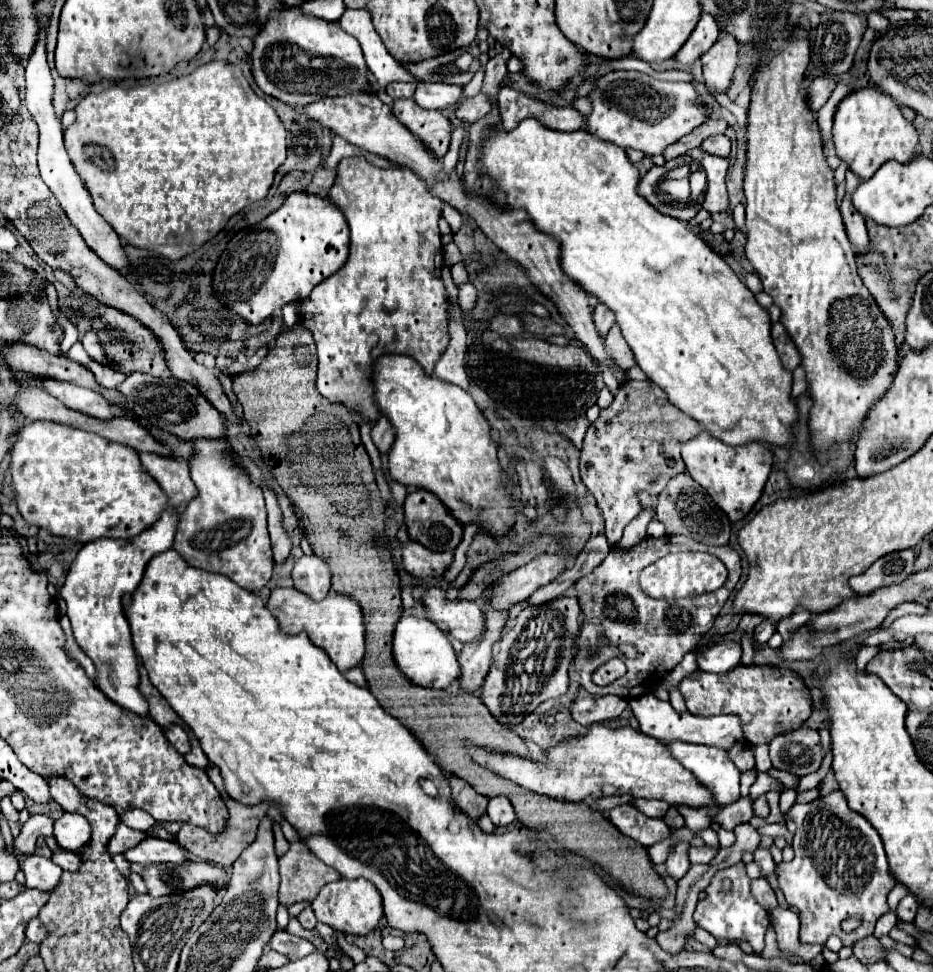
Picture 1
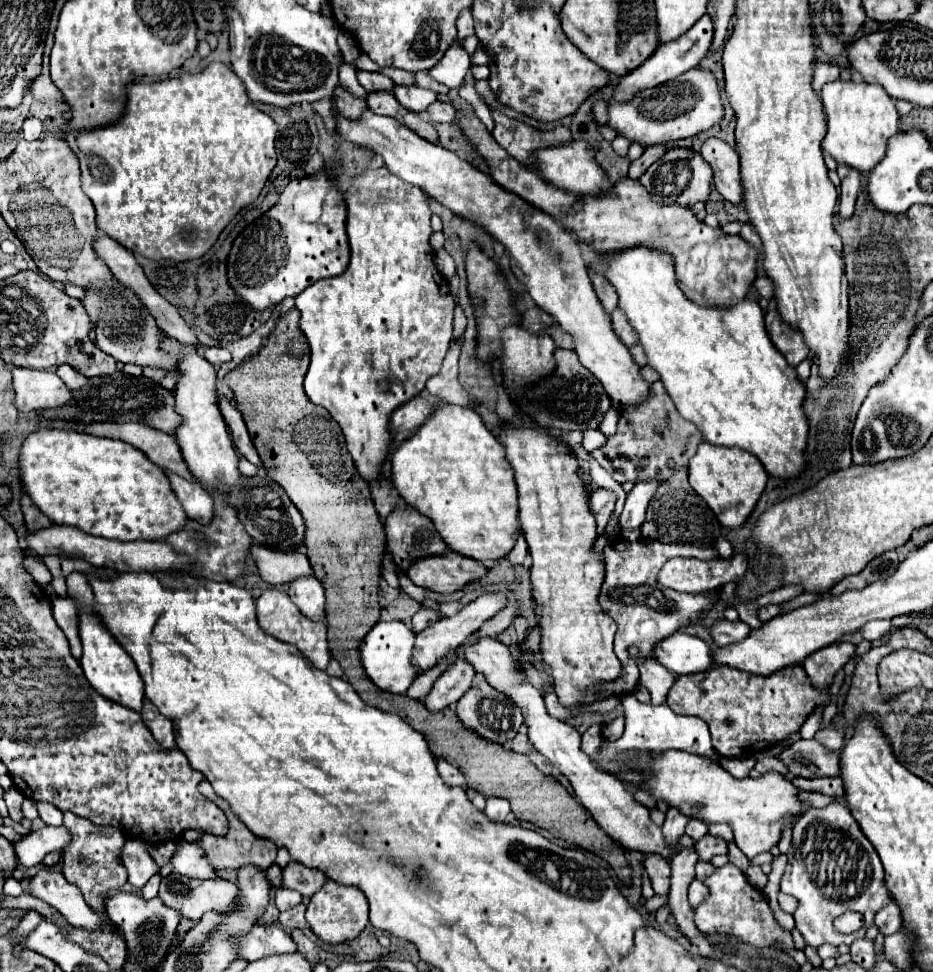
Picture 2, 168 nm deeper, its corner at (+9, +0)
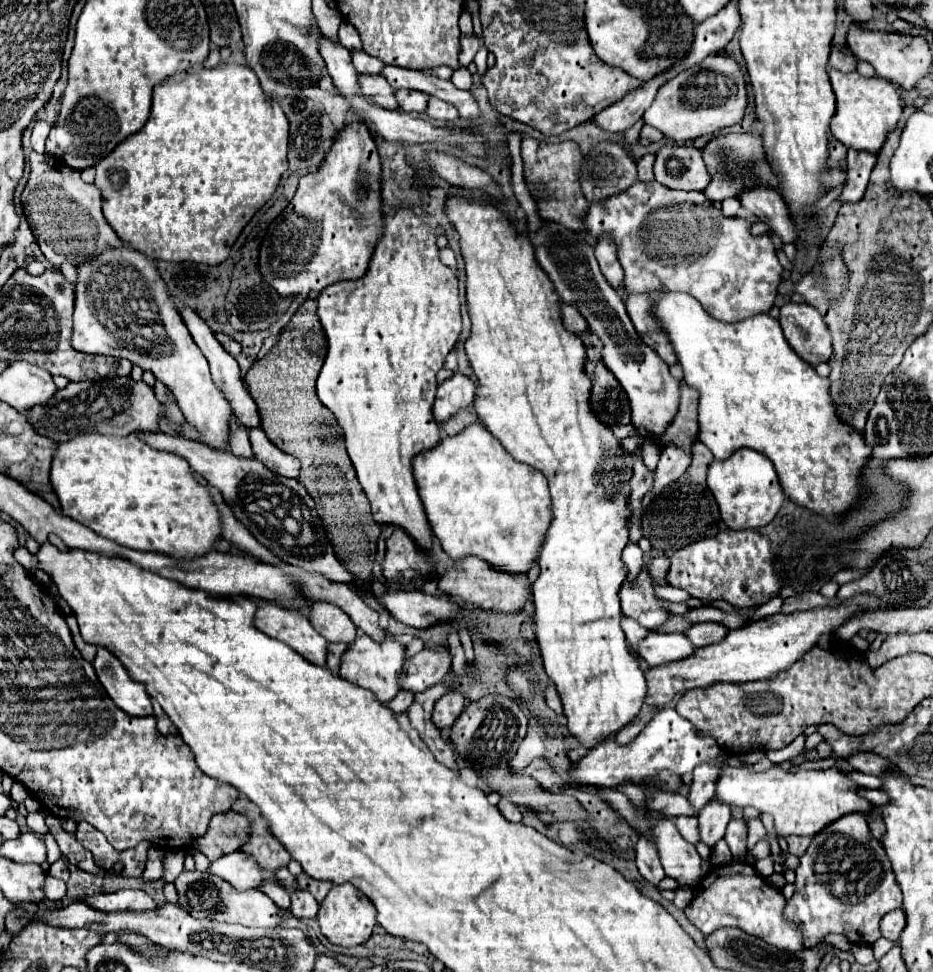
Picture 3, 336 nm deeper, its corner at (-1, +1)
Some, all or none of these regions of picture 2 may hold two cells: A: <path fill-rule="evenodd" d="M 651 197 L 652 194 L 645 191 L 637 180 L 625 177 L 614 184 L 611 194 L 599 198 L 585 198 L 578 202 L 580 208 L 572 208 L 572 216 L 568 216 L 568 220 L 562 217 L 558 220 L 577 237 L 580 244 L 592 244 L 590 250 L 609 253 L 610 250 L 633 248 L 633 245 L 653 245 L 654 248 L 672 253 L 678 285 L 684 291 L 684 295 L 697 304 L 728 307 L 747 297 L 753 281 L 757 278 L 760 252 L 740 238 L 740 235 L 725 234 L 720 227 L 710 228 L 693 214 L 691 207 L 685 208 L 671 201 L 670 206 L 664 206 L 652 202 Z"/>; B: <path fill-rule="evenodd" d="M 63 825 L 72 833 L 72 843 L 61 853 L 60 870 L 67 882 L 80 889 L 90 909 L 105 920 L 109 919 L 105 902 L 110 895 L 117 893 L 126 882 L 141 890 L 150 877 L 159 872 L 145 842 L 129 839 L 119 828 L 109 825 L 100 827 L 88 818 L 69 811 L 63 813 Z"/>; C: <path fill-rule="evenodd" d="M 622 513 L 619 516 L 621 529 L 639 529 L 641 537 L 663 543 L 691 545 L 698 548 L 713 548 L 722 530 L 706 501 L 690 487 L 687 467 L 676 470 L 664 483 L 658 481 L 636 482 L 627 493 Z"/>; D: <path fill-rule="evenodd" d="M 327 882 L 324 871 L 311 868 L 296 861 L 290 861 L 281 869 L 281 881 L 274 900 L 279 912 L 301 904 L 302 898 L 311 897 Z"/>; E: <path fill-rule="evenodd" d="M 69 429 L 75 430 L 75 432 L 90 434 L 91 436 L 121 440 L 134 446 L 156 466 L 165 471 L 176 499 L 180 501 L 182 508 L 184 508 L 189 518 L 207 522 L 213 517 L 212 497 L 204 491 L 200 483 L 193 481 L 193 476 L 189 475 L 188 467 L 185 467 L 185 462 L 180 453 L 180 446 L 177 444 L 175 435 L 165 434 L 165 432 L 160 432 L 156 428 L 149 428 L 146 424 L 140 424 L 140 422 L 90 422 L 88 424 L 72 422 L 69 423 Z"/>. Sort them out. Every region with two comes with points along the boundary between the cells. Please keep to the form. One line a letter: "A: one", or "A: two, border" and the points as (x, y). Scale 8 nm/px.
A: one
B: two, border (128, 838), (123, 844), (120, 853), (121, 864), (125, 869), (127, 881)
C: two, border (659, 483), (647, 503), (644, 521), (639, 528)
D: two, border (279, 884), (281, 887), (296, 890), (302, 897)
E: two, border (165, 471), (173, 471), (192, 481)

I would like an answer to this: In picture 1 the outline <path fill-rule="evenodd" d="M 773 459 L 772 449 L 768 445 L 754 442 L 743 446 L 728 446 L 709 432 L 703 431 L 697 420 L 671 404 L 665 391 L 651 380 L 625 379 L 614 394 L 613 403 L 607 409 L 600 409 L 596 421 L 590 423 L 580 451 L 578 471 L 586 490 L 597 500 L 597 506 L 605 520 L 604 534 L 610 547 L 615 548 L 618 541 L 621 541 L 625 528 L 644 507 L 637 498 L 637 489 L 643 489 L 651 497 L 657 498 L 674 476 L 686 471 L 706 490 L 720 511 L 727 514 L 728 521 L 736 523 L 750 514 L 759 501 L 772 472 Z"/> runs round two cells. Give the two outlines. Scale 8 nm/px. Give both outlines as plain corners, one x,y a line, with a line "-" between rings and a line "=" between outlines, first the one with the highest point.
625,379
614,394
613,403
607,409
600,409
600,414
594,423
590,423
580,451
580,465
578,471
580,480
589,494
597,500
597,506
605,520
604,534
611,548
615,548
623,537
623,531
631,520
641,512
644,506
637,498
637,489
643,489
651,497
657,498
668,482
677,474
686,471
681,445
692,440
703,431
701,424
690,418
680,408
669,402
664,390
651,380
637,381
=
701,431
697,437
685,441
681,445
680,454
686,473
706,490
731,523
750,514
763,493
774,463
772,449
768,445
754,442
743,446
728,446
707,431

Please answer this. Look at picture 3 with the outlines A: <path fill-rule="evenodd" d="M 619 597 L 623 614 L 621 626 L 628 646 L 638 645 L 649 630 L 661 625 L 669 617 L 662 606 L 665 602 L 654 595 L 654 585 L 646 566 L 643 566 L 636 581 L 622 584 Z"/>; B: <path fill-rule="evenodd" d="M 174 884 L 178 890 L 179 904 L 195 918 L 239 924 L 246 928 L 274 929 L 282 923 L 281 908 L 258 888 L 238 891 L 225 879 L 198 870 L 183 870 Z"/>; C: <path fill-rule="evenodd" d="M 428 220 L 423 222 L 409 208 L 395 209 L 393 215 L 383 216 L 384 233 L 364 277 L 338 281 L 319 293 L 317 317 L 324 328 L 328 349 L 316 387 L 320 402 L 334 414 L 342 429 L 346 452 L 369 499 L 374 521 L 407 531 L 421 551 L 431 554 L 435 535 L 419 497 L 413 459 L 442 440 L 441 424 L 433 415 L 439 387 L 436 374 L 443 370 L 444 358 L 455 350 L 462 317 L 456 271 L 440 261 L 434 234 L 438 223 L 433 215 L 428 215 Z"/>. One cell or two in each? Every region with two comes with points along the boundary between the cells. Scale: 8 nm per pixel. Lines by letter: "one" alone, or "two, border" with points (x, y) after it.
A: two, border (623, 615), (626, 614), (649, 629)
B: one
C: one

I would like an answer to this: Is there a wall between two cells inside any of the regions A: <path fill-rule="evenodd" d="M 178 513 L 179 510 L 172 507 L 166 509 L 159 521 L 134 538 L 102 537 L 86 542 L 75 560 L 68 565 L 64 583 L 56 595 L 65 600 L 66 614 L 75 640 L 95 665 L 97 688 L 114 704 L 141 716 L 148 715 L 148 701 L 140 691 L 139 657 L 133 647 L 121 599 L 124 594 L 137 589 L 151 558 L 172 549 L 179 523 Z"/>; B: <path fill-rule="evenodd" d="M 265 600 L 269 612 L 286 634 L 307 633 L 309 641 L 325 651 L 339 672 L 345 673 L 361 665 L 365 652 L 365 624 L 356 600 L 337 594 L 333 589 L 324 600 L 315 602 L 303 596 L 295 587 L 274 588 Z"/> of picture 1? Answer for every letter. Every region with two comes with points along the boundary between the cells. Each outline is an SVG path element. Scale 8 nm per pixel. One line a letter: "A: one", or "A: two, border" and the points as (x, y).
A: one
B: one

